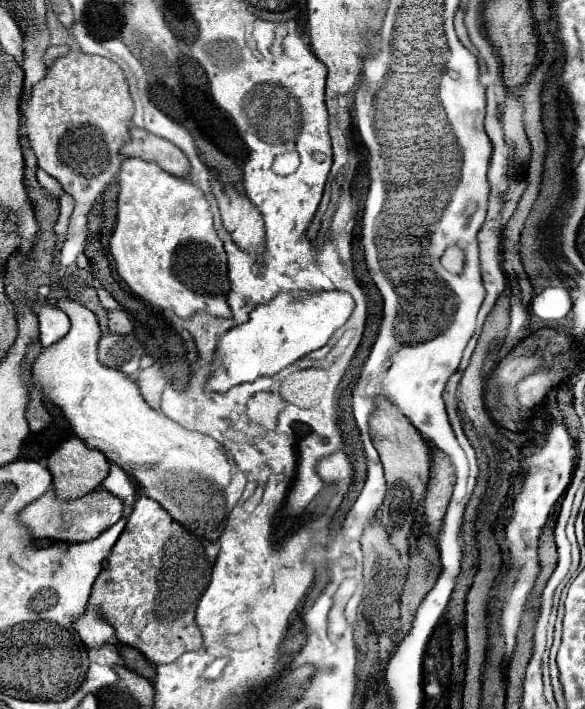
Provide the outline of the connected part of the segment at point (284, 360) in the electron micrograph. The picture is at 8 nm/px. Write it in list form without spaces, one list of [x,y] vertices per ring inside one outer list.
[[[319,292],[313,296],[303,294],[301,300],[279,294],[269,304],[257,306],[249,320],[233,326],[219,338],[211,374],[205,392],[225,394],[233,386],[253,382],[259,376],[275,376],[299,358],[323,348],[331,336],[347,322],[353,312],[353,300],[347,292]]]

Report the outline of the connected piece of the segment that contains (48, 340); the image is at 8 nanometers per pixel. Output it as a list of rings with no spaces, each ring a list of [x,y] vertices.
[[[49,304],[37,306],[37,318],[39,318],[39,342],[43,348],[51,346],[63,334],[69,332],[69,318],[57,306],[49,306]]]

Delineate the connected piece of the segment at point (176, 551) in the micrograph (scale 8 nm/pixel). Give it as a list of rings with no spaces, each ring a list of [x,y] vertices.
[[[141,496],[135,502],[125,530],[115,542],[105,568],[93,584],[89,604],[101,610],[101,616],[115,628],[115,636],[119,642],[137,648],[153,664],[169,664],[181,654],[201,648],[201,632],[193,624],[193,614],[211,580],[211,570],[217,554],[219,542],[195,536],[185,526],[175,522],[155,500]]]

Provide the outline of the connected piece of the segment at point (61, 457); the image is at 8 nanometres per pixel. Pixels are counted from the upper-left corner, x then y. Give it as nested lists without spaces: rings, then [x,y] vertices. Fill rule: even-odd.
[[[69,438],[65,440],[49,458],[47,458],[47,468],[53,476],[53,488],[55,488],[55,496],[59,500],[75,500],[81,498],[89,492],[93,492],[105,478],[109,472],[109,462],[107,458],[97,452],[87,448],[79,438]]]

